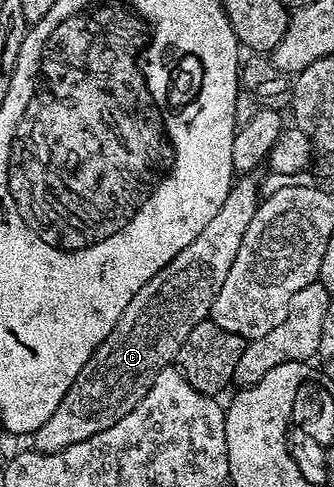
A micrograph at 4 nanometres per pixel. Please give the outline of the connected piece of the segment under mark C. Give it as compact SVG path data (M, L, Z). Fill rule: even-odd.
M244 174L232 182L225 201L221 201L221 209L217 209L209 225L205 225L205 229L201 229L201 233L197 233L197 237L193 237L193 241L189 241L189 245L185 245L185 249L181 249L173 261L166 263L150 281L141 285L133 301L125 305L125 313L121 313L109 337L105 337L89 361L85 361L73 385L69 385L65 397L61 397L61 405L57 405L53 417L49 417L49 421L45 421L45 425L35 431L34 450L40 455L64 451L69 445L77 445L77 441L85 441L101 433L101 429L109 429L109 425L117 425L121 417L125 417L137 406L141 397L145 397L151 388L156 373L176 362L185 337L189 337L196 325L210 316L211 303L229 273L229 265L233 265L233 257L237 257L237 249L241 249L241 237L245 237L245 229L249 229L249 221L253 221L253 213L257 213L260 202L260 180L254 174Z

